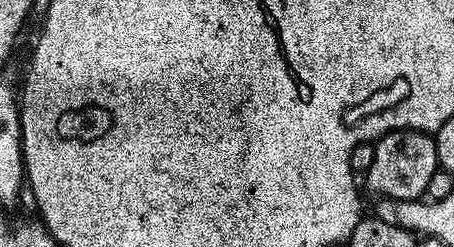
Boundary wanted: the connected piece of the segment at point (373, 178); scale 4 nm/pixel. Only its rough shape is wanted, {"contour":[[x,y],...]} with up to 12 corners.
{"contour":[[399,129],[375,142],[377,198],[415,201],[437,168],[433,138]]}

